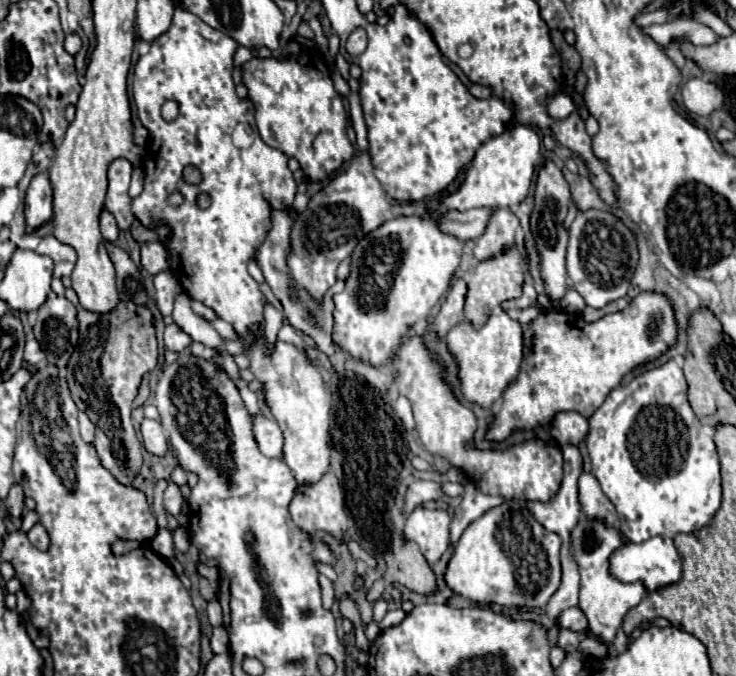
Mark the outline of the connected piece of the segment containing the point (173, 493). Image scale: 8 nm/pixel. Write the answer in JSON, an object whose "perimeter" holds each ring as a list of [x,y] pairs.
{"perimeter":[[[169,481],[167,489],[165,489],[165,497],[163,497],[163,503],[165,503],[165,509],[167,513],[171,515],[179,515],[181,513],[181,505],[183,505],[183,495],[181,495],[181,489],[177,483]]]}

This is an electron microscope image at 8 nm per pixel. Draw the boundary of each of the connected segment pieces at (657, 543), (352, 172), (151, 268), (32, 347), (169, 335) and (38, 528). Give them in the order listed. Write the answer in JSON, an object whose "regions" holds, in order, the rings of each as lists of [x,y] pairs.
{"regions":[[[[663,535],[651,537],[643,543],[631,543],[629,539],[623,537],[623,545],[619,545],[619,549],[615,549],[615,553],[611,553],[609,565],[611,565],[611,575],[615,579],[619,579],[623,583],[641,581],[647,591],[655,591],[655,589],[673,585],[681,577],[681,555],[677,553],[673,539],[663,537]]],[[[369,153],[353,157],[351,167],[339,175],[317,195],[309,199],[309,207],[295,219],[291,231],[291,247],[293,253],[289,257],[289,269],[297,283],[321,301],[323,293],[337,281],[337,265],[343,257],[349,257],[355,243],[367,235],[369,231],[377,229],[383,221],[389,221],[397,215],[421,215],[423,203],[401,203],[393,205],[381,183],[373,175],[373,165]]],[[[143,243],[141,245],[141,265],[151,275],[161,273],[169,267],[167,261],[167,249],[161,243]]],[[[29,335],[27,343],[25,343],[25,361],[31,363],[31,365],[39,365],[41,361],[45,361],[45,353],[39,347],[39,341],[35,341],[33,335]]],[[[175,323],[165,327],[163,341],[165,341],[165,345],[167,345],[171,351],[185,351],[185,349],[189,349],[189,345],[193,343],[193,339],[191,339],[187,333],[183,333]]],[[[35,523],[27,535],[29,535],[29,541],[31,541],[39,551],[45,551],[45,549],[49,547],[49,535],[47,535],[47,531],[45,531],[45,527],[43,527],[41,523]]]]}

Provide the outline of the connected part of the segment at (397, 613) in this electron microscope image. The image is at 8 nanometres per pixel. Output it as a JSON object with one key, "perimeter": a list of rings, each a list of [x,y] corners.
{"perimeter":[[[395,609],[395,611],[387,611],[385,619],[379,623],[379,629],[387,629],[387,627],[393,627],[393,625],[399,625],[403,621],[405,613],[401,609]]]}

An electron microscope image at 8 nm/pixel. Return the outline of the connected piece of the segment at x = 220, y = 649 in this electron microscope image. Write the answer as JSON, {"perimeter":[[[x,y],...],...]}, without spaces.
{"perimeter":[[[213,629],[211,651],[213,653],[227,653],[229,651],[229,637],[227,637],[225,629]]]}

